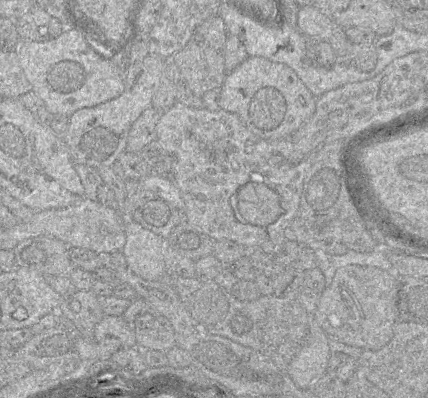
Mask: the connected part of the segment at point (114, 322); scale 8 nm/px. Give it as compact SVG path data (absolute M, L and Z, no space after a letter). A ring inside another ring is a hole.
M104 316L94 329L94 340L109 352L109 357L120 349L136 347L135 328L121 316Z

